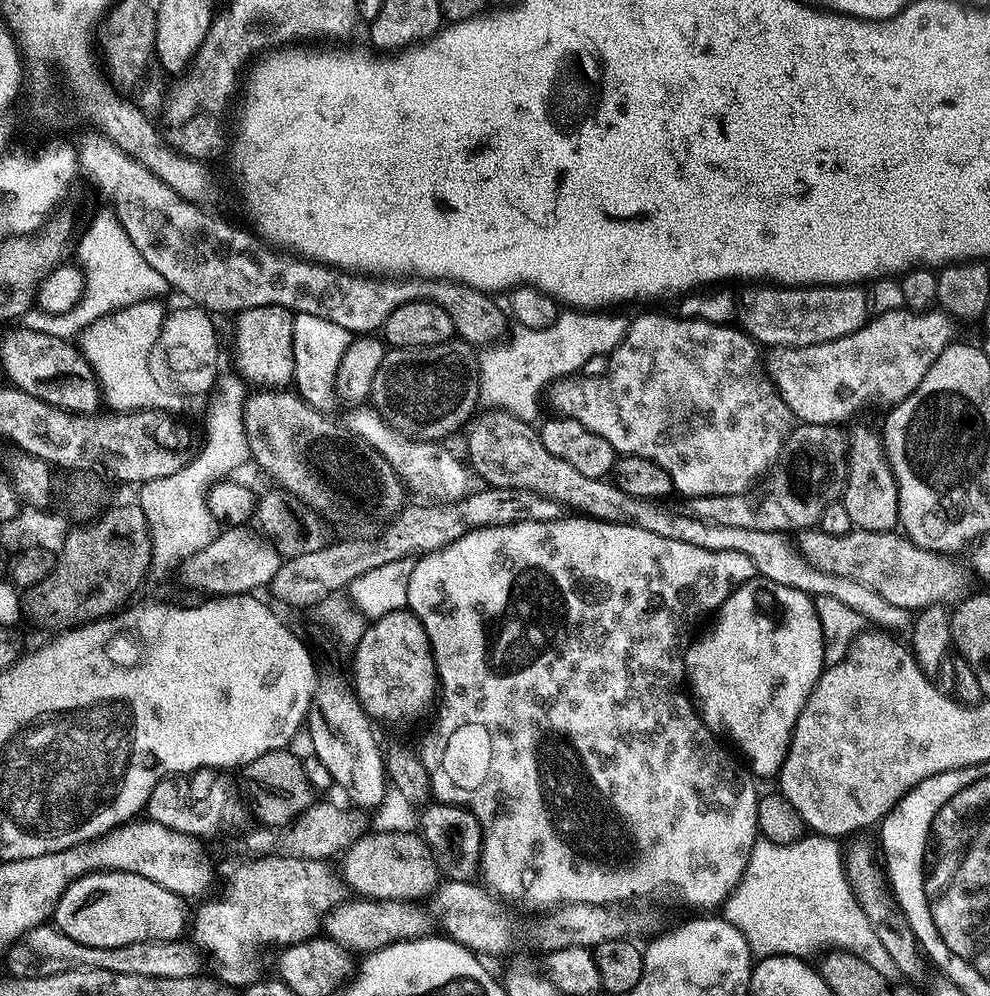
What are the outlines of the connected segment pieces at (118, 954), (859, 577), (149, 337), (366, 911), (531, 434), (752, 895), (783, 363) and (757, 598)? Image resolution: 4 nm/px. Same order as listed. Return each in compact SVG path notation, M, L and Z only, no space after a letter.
M41 926L26 942L17 942L8 949L6 959L13 977L54 975L64 971L78 971L84 968L101 968L115 974L138 974L149 978L190 978L199 977L204 968L205 953L191 939L150 940L130 942L126 946L99 948L74 942L55 926Z
M804 530L798 538L798 547L811 564L830 574L854 578L854 582L862 582L862 586L870 586L870 590L874 590L874 594L882 594L890 606L902 606L909 610L929 608L935 604L952 606L973 591L967 570L955 564L951 555L926 550L896 530L853 530L841 536L819 530Z
M154 300L140 301L136 305L130 305L129 308L124 308L118 312L112 312L106 314L104 317L98 318L97 321L93 322L87 329L81 332L78 336L78 347L81 354L86 358L86 362L91 366L94 374L96 375L96 381L100 383L100 394L105 405L109 404L109 409L115 410L116 412L138 412L141 410L168 410L173 406L172 401L174 401L174 396L170 392L164 392L161 386L158 386L154 382L153 375L150 374L150 352L154 348L154 344L158 341L159 331L162 330L164 318L166 315L166 308L163 308L163 303L155 302Z
M354 898L356 900L340 904L332 909L326 917L322 928L327 939L343 945L355 953L367 954L376 952L391 944L403 940L418 940L433 931L432 920L428 912L419 903L411 900L370 900Z
M488 410L483 414L485 416L477 415L467 429L466 460L471 471L485 480L485 485L534 491L573 513L591 516L594 520L607 520L608 489L614 485L611 479L586 478L586 474L574 470L570 462L554 458L554 454L542 446L539 431L529 421L519 420L517 416L499 410Z
M815 834L805 835L793 844L757 839L748 854L746 870L722 911L746 938L753 957L808 958L811 952L839 950L862 958L887 980L901 979L894 958L878 939L876 925L866 918L852 893L844 876L842 848L835 839Z
M900 307L892 312L873 315L867 324L846 338L797 348L773 347L769 351L772 353L766 356L766 371L797 421L840 426L843 420L850 419L867 404L895 406L903 402L916 389L918 382L926 378L926 370L934 366L934 358L942 354L947 344L953 343L952 327L952 318L943 310L909 312L907 308Z
M757 578L735 588L715 616L716 625L701 640L693 639L683 653L686 680L690 688L692 684L695 707L711 732L729 736L740 747L739 755L748 759L746 764L753 777L779 777L798 714L802 714L802 706L806 706L825 669L816 601L797 588Z

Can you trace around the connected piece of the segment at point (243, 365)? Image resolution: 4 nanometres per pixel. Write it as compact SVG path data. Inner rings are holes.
M254 306L235 313L236 329L232 332L232 360L234 371L249 385L260 390L280 390L293 383L294 374L294 322L292 311L282 306Z

